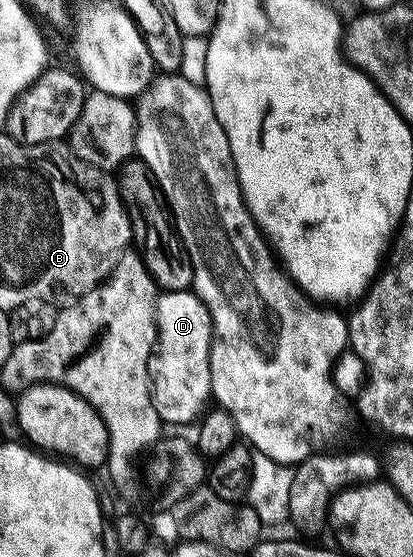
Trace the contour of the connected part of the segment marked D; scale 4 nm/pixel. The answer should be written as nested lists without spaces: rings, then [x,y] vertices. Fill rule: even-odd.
[[[184,289],[174,293],[165,291],[158,296],[155,376],[151,388],[153,406],[166,426],[196,422],[210,404],[209,348],[213,346],[214,336],[209,308],[197,298],[196,293]]]

